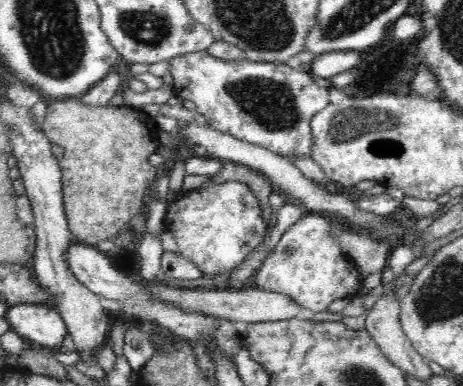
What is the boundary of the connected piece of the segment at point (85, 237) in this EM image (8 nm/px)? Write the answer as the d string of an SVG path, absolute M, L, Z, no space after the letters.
M79 99L49 103L46 117L45 135L64 149L59 160L62 201L75 241L92 247L102 240L113 241L118 233L126 229L130 218L140 211L144 195L155 184L156 167L148 162L148 156L156 153L161 145L155 120L143 110L119 101L94 108L84 105Z

